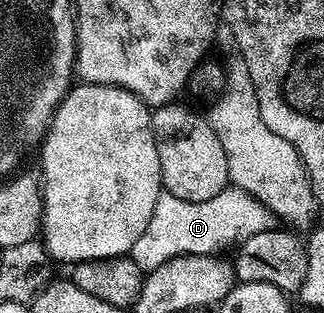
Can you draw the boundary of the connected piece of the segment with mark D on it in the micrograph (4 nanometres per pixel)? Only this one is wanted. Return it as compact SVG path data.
M228 185L216 197L208 201L184 201L175 195L163 193L152 209L148 229L140 233L136 245L132 245L128 258L144 273L154 271L164 261L172 261L181 255L214 255L228 243L237 244L256 233L273 231L276 216L258 199L240 187Z

